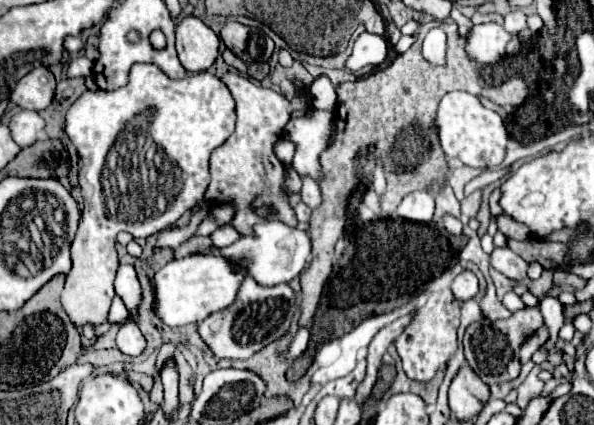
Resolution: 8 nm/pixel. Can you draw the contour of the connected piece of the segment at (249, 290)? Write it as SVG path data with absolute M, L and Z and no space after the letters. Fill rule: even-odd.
M249 276L243 280L239 294L229 308L211 314L199 324L199 334L217 358L245 360L251 358L255 352L263 350L267 344L283 338L289 332L295 310L297 310L297 296L289 284L277 284L277 288L265 288Z

